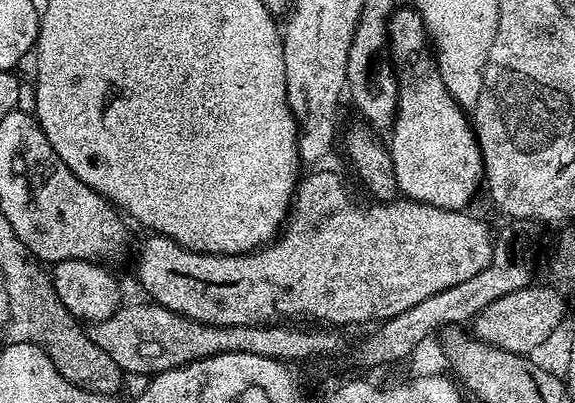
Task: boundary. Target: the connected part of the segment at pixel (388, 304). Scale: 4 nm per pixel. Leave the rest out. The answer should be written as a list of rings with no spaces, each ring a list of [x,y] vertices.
[[[322,169],[319,173],[308,174],[307,177],[305,174],[299,180],[284,228],[269,245],[263,245],[261,249],[256,249],[253,253],[197,253],[191,249],[185,249],[180,243],[167,237],[150,235],[147,236],[147,241],[143,243],[142,250],[138,253],[138,281],[153,304],[163,305],[168,311],[184,315],[189,321],[199,321],[209,325],[264,325],[277,322],[279,319],[298,319],[294,317],[311,317],[314,320],[311,322],[327,323],[332,327],[366,325],[369,321],[381,323],[400,315],[400,311],[408,311],[416,307],[416,303],[424,303],[428,295],[448,291],[448,287],[456,287],[456,283],[464,283],[464,279],[472,279],[472,275],[480,275],[480,271],[488,267],[488,263],[494,257],[495,238],[492,233],[490,237],[490,229],[484,222],[477,221],[468,214],[469,212],[466,211],[441,209],[409,199],[370,203],[370,206],[361,205],[350,194],[350,189],[340,174],[329,173],[328,170]]]

